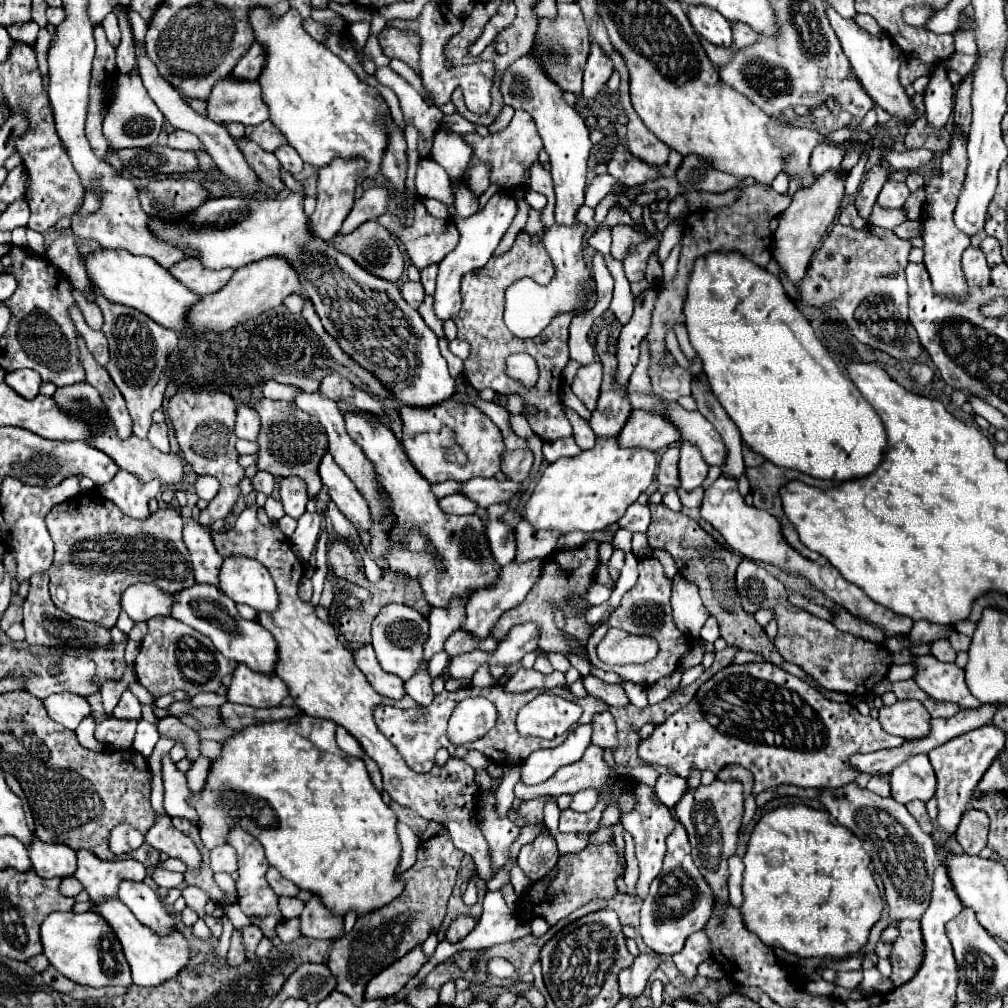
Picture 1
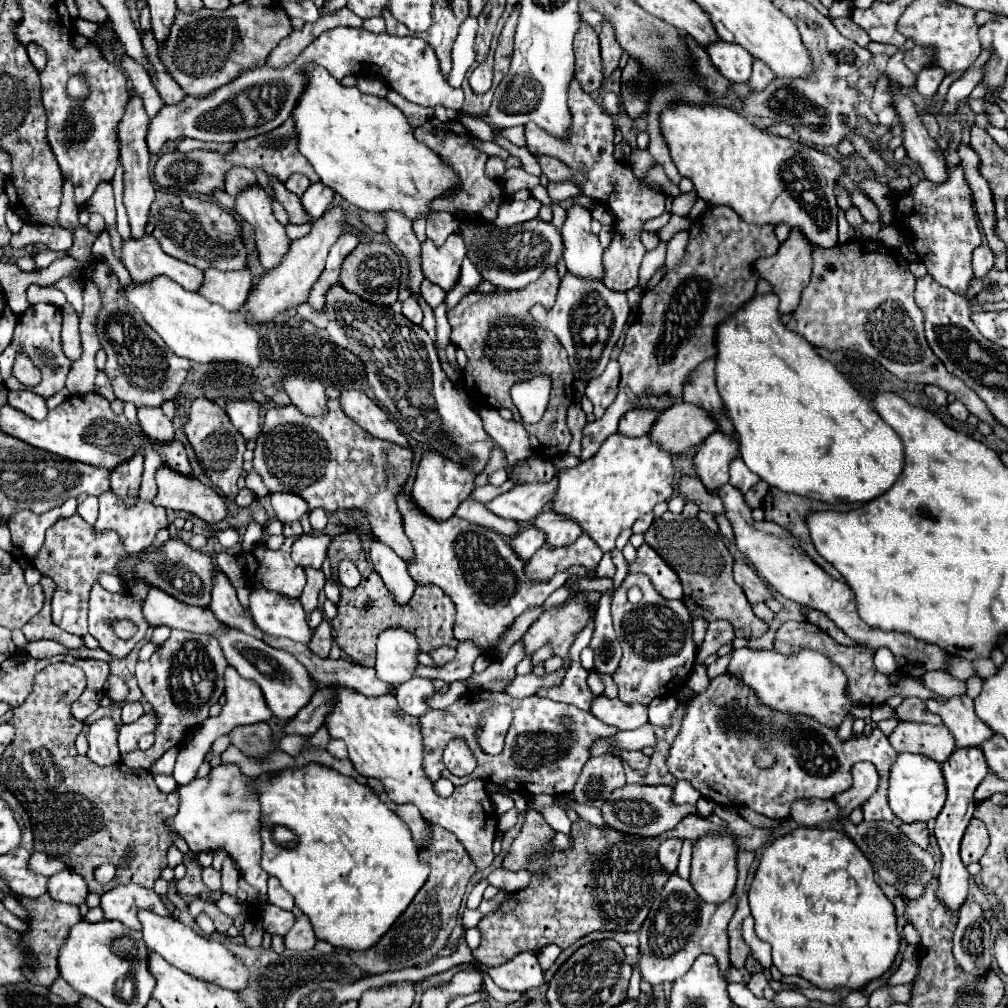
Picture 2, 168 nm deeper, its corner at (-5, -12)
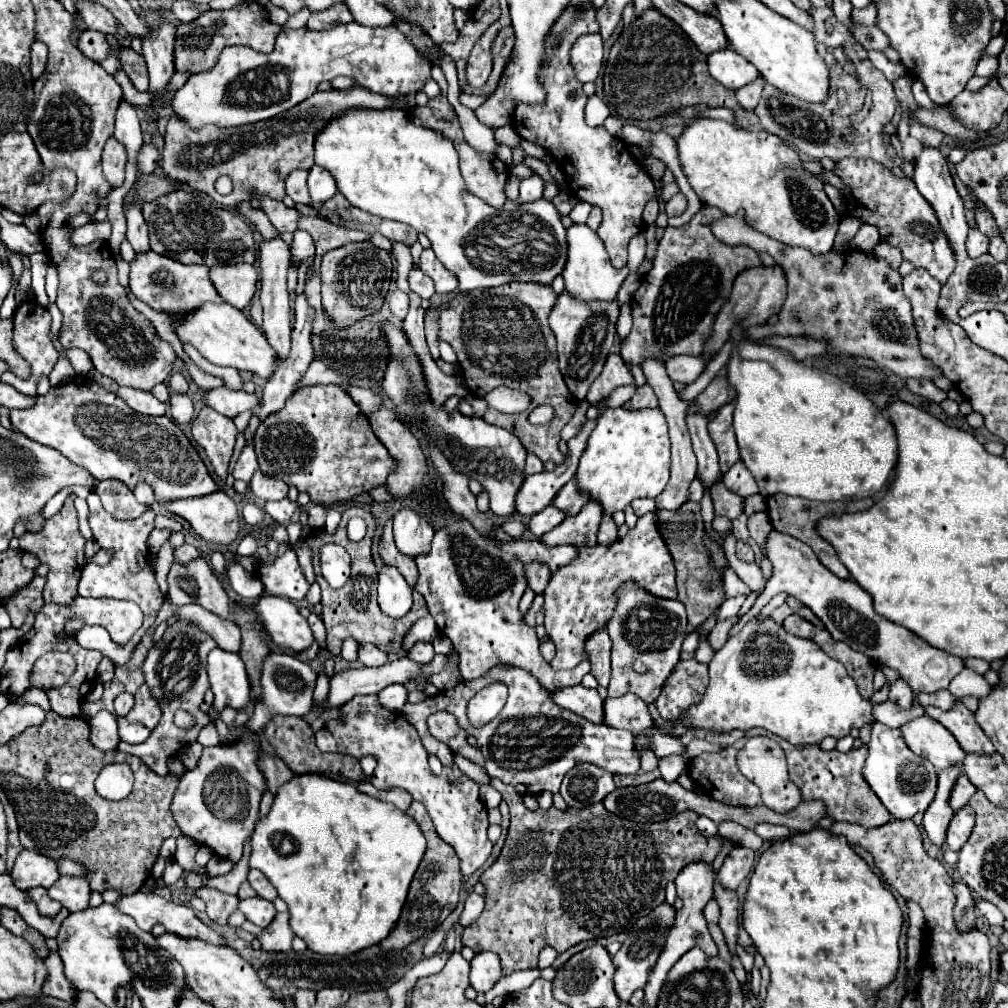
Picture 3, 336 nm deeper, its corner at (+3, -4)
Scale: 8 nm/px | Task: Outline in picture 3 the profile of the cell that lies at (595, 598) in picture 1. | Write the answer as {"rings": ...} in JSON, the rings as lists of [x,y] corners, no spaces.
{"rings":[[[582,684],[570,688],[558,688],[558,692],[550,692],[550,698],[578,716],[590,722],[602,722],[602,698],[594,688],[584,688]]]}

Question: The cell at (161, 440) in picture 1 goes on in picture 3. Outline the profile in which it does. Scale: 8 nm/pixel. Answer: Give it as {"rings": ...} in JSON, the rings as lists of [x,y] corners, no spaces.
{"rings":[[[120,388],[116,392],[134,412],[142,412],[146,416],[162,416],[166,412],[166,404],[154,398],[150,392],[134,390],[134,388]]]}

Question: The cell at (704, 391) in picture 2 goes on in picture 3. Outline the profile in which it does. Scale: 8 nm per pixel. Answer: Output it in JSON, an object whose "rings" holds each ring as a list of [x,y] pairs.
{"rings":[[[674,356],[666,362],[666,372],[672,382],[690,384],[694,382],[706,366],[706,358],[700,356]]]}

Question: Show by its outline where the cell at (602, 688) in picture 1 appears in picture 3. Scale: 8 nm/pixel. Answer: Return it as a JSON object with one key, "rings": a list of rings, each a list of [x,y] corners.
{"rings":[[[626,694],[620,698],[606,698],[604,724],[618,730],[628,730],[632,734],[654,726],[646,702],[634,694]]]}

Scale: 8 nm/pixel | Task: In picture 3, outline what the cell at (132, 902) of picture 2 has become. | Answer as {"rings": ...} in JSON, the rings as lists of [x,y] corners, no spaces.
{"rings":[[[136,892],[136,894],[130,894],[130,896],[122,896],[114,906],[118,906],[124,914],[132,916],[132,918],[136,920],[136,924],[138,924],[142,930],[146,930],[146,932],[150,932],[156,922],[162,922],[168,932],[178,934],[178,936],[182,936],[182,938],[202,938],[202,940],[212,942],[212,944],[226,944],[224,936],[218,934],[218,932],[214,932],[214,930],[208,928],[206,924],[202,924],[202,922],[196,918],[196,914],[194,914],[194,910],[192,910],[190,906],[168,902],[168,900],[164,900],[162,896],[158,896],[158,894],[154,894],[154,892]]]}

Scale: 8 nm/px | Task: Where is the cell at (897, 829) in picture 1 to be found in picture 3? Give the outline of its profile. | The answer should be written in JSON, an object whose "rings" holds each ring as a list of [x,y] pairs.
{"rings":[[[768,736],[748,738],[744,748],[738,752],[738,768],[748,780],[752,780],[760,788],[764,806],[772,808],[774,812],[780,812],[780,814],[790,812],[802,802],[802,792],[798,792],[798,786],[788,778],[786,756],[772,738],[768,738]]]}

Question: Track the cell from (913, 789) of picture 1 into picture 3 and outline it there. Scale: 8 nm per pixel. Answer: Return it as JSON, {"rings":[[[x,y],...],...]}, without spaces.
{"rings":[[[880,722],[872,724],[872,738],[868,748],[870,748],[870,754],[866,760],[864,776],[870,788],[876,792],[876,796],[890,812],[890,816],[898,820],[906,820],[906,818],[912,818],[916,812],[924,812],[936,794],[936,786],[938,786],[936,768],[922,756],[916,756],[906,746],[900,730],[888,728]]]}

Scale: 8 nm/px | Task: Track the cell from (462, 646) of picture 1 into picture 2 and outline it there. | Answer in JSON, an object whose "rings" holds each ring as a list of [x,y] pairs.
{"rings":[[[442,646],[442,648],[434,648],[430,652],[432,660],[436,666],[444,666],[446,662],[450,662],[454,656],[456,656],[456,648],[450,648],[450,646]]]}

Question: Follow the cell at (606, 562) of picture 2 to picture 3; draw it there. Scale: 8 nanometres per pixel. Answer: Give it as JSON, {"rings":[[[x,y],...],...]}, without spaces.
{"rings":[[[466,518],[448,520],[440,530],[434,532],[430,552],[426,556],[416,558],[418,580],[414,584],[414,590],[424,596],[428,610],[438,624],[438,630],[452,640],[452,644],[460,656],[458,666],[460,666],[464,680],[480,678],[496,664],[512,664],[512,666],[528,670],[532,676],[536,676],[538,682],[548,692],[582,682],[584,674],[590,672],[590,662],[582,660],[574,670],[554,671],[549,662],[546,662],[538,652],[536,632],[526,626],[524,618],[518,612],[518,602],[520,602],[524,590],[528,588],[528,578],[524,572],[526,564],[538,560],[540,564],[546,564],[550,568],[550,572],[556,572],[558,568],[570,564],[570,560],[574,560],[574,556],[578,556],[578,546],[572,546],[572,544],[546,548],[546,546],[538,544],[536,540],[526,540],[526,538],[498,540],[498,544],[494,544],[494,540],[490,540],[490,536],[482,536]]]}

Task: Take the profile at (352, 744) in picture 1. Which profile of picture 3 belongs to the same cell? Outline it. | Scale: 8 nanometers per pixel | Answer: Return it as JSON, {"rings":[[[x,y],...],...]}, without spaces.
{"rings":[[[326,728],[316,732],[316,746],[322,752],[336,752],[336,740],[334,740],[334,736],[330,736],[330,732]]]}

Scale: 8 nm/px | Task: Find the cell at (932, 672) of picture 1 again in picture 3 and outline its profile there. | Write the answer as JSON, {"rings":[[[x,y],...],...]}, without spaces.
{"rings":[[[956,700],[950,712],[942,712],[940,708],[934,708],[934,706],[924,708],[924,710],[930,718],[938,720],[944,728],[948,728],[954,734],[954,738],[958,740],[964,752],[984,752],[984,754],[994,752],[990,738],[982,732],[982,728],[978,728],[974,720],[974,712],[968,710],[962,704],[962,700]]]}

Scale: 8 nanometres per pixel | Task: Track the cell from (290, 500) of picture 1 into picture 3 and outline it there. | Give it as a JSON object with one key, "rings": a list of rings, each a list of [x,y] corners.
{"rings":[[[260,470],[254,474],[250,482],[250,490],[256,498],[268,502],[268,500],[284,500],[288,498],[288,484],[278,478],[268,478]]]}

